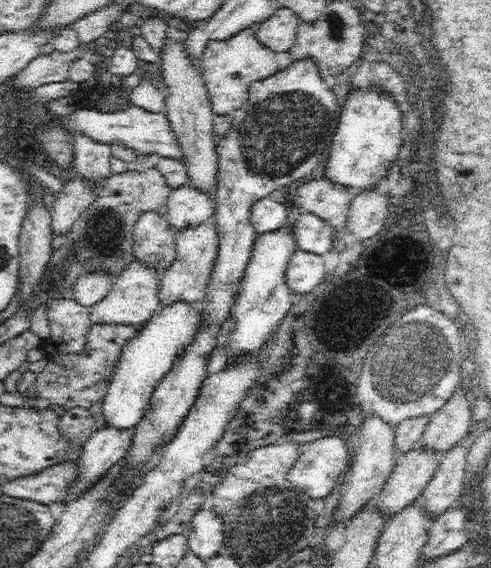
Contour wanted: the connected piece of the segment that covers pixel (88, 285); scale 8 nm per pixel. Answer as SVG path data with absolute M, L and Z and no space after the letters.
M84 271L72 288L73 300L80 305L90 307L106 297L114 277L105 271Z

